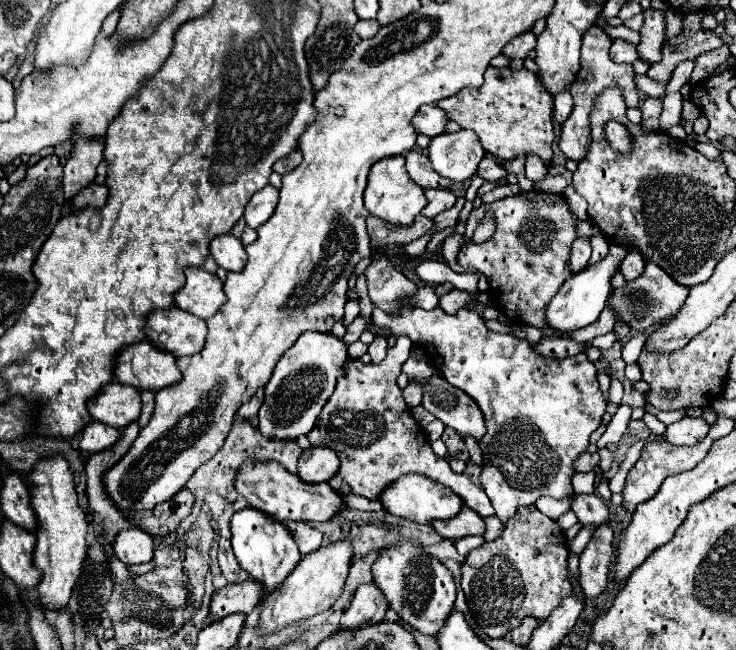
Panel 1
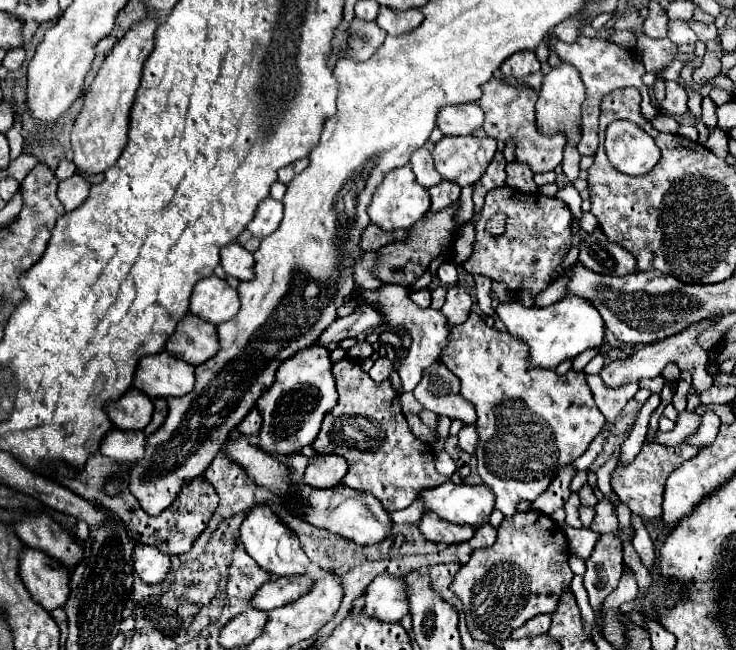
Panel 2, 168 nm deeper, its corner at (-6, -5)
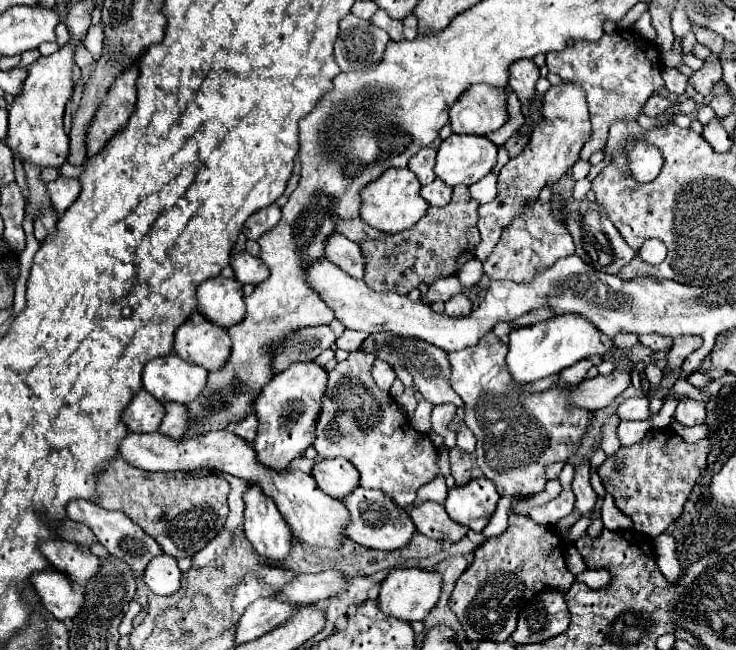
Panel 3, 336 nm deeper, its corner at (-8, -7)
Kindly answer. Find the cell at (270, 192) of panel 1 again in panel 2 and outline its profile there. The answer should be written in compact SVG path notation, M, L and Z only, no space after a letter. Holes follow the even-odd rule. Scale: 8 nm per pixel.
M265 198L259 208L255 218L247 224L247 230L255 236L255 238L265 238L271 232L277 230L279 222L283 218L283 204L279 200L273 198Z

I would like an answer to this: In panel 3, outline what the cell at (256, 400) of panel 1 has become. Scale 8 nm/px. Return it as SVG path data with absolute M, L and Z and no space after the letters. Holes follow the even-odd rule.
M251 412L251 414L245 418L245 422L239 422L239 424L235 426L233 432L235 432L239 438L243 438L243 440L253 442L255 436L257 436L257 416Z

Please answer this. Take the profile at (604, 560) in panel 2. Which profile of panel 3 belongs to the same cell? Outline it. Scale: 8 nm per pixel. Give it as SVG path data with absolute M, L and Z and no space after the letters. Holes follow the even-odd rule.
M605 568L585 570L585 572L581 572L581 574L577 576L577 580L583 582L583 584L587 584L589 588L605 588L605 586L609 586L609 582L611 582L611 574L609 574L609 570L605 570Z

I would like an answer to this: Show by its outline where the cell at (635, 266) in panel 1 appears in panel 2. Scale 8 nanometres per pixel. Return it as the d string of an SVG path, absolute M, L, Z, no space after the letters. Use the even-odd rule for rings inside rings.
M599 228L579 244L579 262L593 272L609 276L625 276L637 272L635 258L625 248L603 236Z

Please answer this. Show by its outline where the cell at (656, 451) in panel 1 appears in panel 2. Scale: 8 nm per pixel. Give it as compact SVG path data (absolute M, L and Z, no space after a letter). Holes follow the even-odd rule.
M645 442L641 452L635 456L635 460L631 464L625 466L617 466L611 474L611 486L613 492L619 496L619 500L623 504L629 506L629 510L637 516L641 516L643 520L657 520L663 514L661 502L663 502L663 490L665 490L665 480L667 476L679 468L679 464L691 460L693 456L697 456L701 448L699 446L691 446L691 444L677 444L677 446L663 446L663 444L655 444L655 442Z

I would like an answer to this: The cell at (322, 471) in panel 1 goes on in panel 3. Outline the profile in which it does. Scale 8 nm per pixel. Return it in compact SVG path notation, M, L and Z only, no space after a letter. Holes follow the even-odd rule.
M331 458L331 460L317 460L313 466L311 476L315 478L317 486L333 496L343 498L359 486L359 476L353 464L345 458Z

